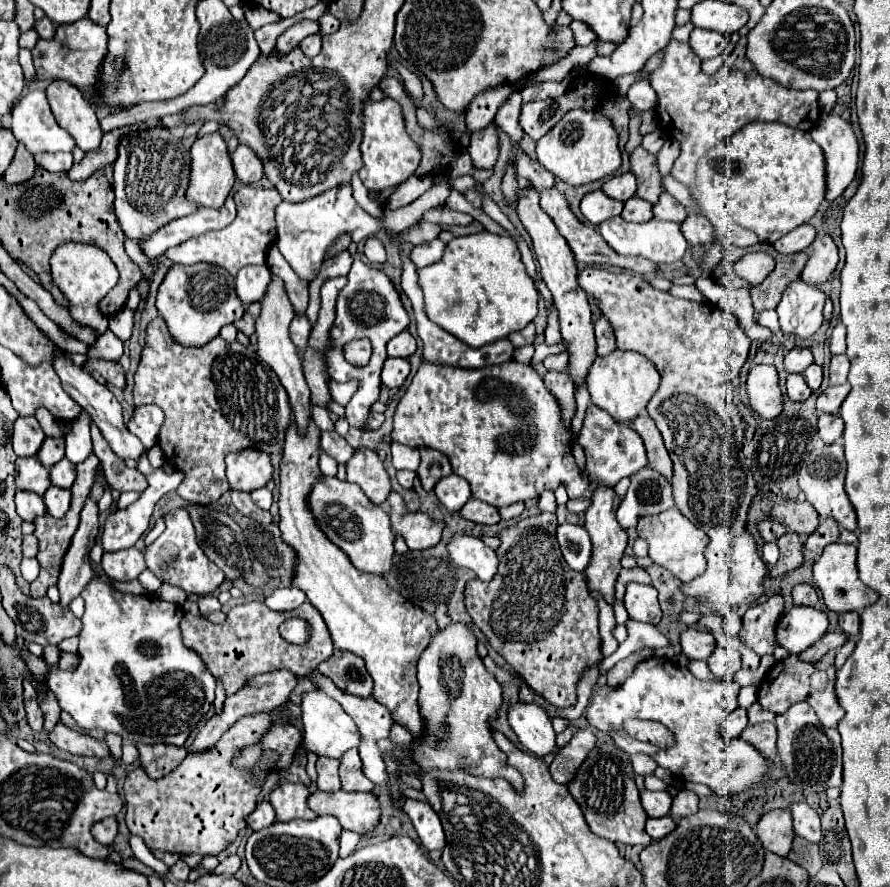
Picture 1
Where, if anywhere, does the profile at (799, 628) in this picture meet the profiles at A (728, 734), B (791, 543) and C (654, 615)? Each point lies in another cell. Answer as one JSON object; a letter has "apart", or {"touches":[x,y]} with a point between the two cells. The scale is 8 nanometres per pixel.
{"A":"apart","B":"apart","C":"apart"}

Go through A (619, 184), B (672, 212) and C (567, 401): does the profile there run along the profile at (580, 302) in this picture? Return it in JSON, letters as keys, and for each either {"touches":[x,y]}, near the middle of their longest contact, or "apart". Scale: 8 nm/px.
{"A":"apart","B":"apart","C":{"touches":[570,378]}}

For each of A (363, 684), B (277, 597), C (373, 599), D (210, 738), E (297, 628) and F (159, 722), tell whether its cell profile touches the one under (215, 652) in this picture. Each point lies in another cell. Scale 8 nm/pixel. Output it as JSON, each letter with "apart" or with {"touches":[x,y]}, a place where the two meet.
{"A":{"touches":[324,660]},"B":{"touches":[283,611]},"C":{"touches":[324,622]},"D":{"touches":[263,673]},"E":{"touches":[289,641]},"F":{"touches":[192,648]}}

